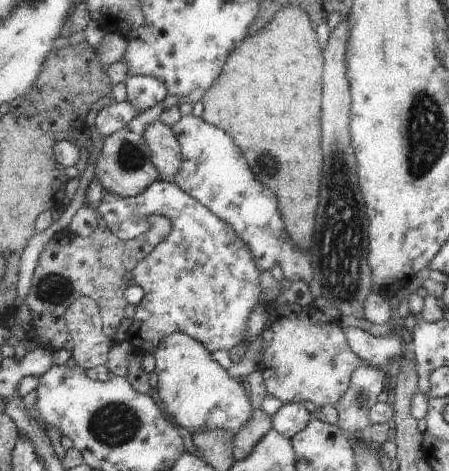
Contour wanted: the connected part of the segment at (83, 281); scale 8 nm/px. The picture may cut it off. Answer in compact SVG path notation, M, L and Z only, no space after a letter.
M151 215L148 219L151 228L140 237L127 241L115 236L101 222L86 238L71 231L64 231L47 241L37 261L29 294L24 301L31 310L33 330L41 338L41 346L51 351L61 350L61 348L73 351L74 342L66 326L64 314L73 301L80 299L96 302L104 333L114 342L113 346L121 343L115 341L115 334L125 316L125 307L128 305L123 295L129 283L124 279L125 274L131 273L137 263L143 260L171 230L171 221L168 218Z

